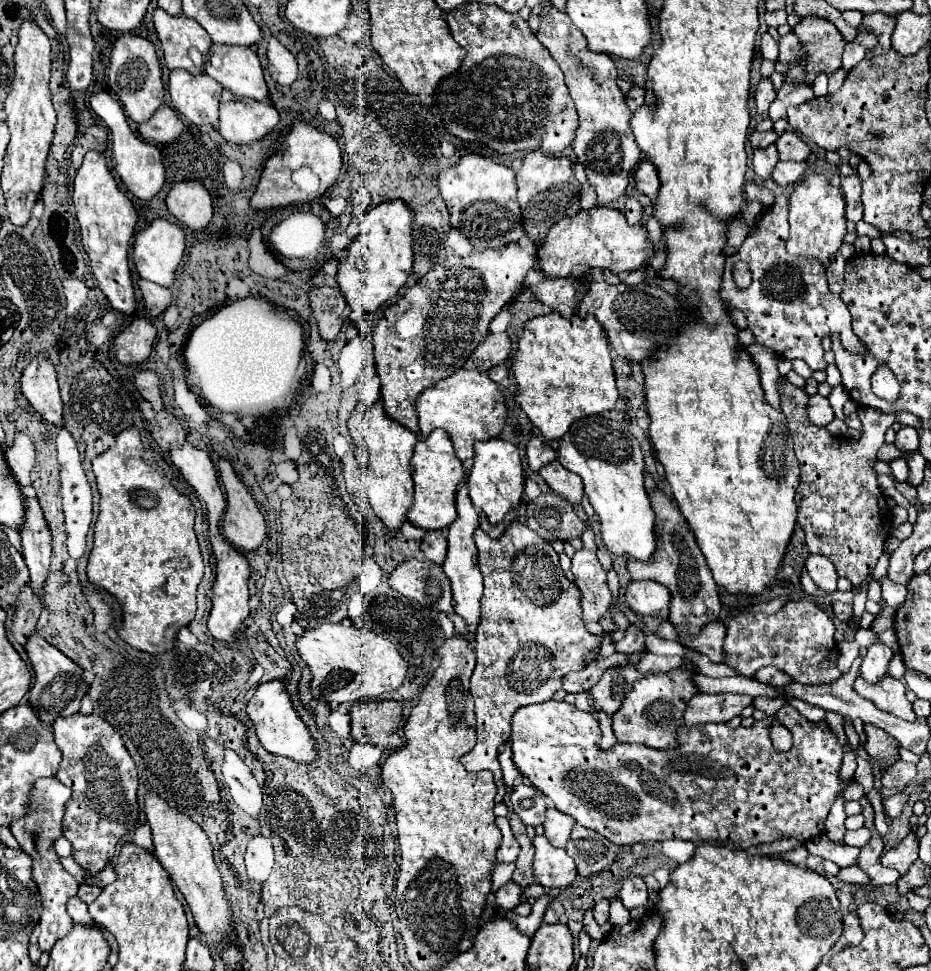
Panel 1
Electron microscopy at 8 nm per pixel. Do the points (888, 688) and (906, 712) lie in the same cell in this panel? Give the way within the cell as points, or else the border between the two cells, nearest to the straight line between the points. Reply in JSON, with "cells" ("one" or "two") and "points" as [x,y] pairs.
{"cells":"one","points":[[897,697]]}

